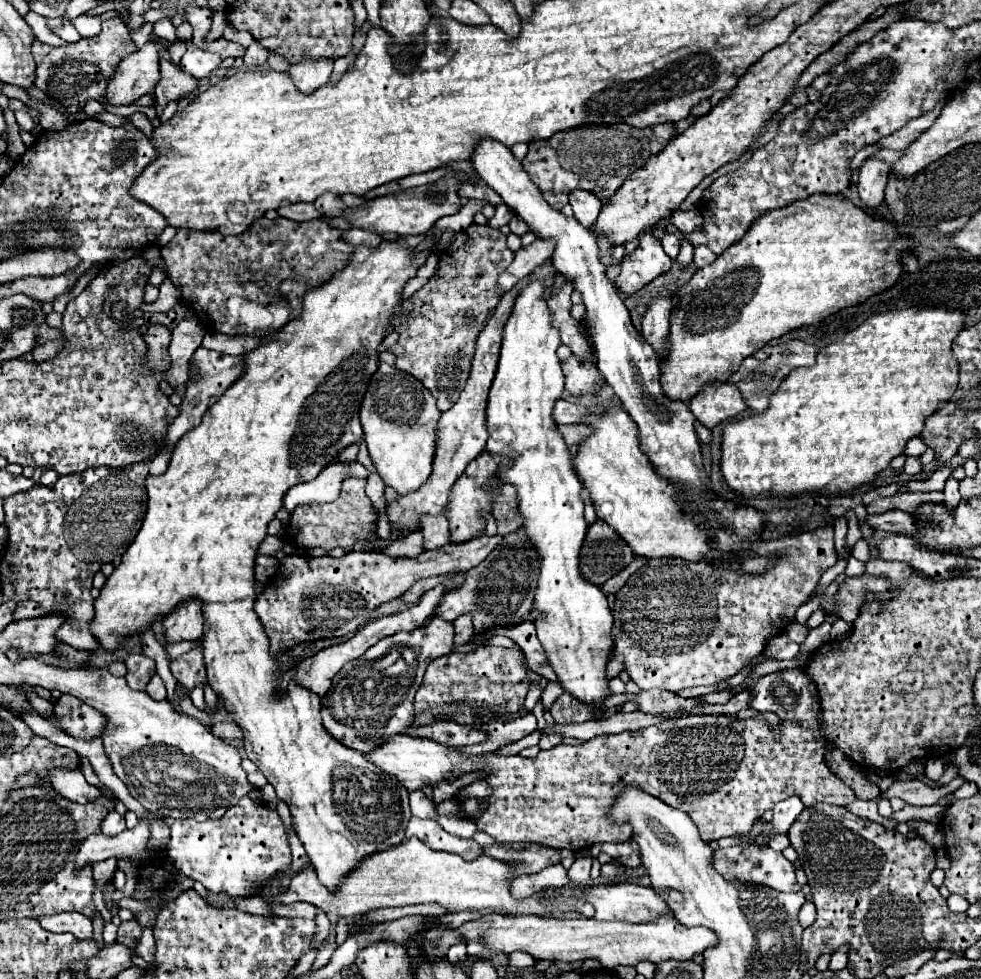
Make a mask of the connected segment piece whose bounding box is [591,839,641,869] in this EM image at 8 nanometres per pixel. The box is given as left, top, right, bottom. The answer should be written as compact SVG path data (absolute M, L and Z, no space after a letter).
M629 839L625 843L599 843L591 847L592 857L597 857L599 852L609 853L613 859L621 859L625 863L625 867L631 867L631 869L641 867L641 857L639 857L641 853L633 839Z

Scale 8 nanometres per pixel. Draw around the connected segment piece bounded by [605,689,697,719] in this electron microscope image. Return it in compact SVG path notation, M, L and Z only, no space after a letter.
M649 689L649 691L641 691L639 695L611 695L605 701L605 707L617 707L625 701L635 701L639 703L639 711L643 713L651 713L651 715L671 715L671 717L679 717L679 711L689 711L697 705L697 699L683 699L671 691L657 691L657 689Z

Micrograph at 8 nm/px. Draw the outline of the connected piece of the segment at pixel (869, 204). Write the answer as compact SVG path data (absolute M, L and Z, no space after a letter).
M869 157L859 169L859 195L867 209L877 209L883 201L883 191L889 177L889 163Z

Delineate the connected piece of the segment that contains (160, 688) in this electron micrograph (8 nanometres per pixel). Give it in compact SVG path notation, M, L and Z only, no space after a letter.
M155 673L153 677L151 677L151 681L147 683L147 689L145 689L147 693L149 693L149 697L153 697L155 701L163 701L165 697L167 697L167 693L165 693L165 683L163 683L163 679Z

